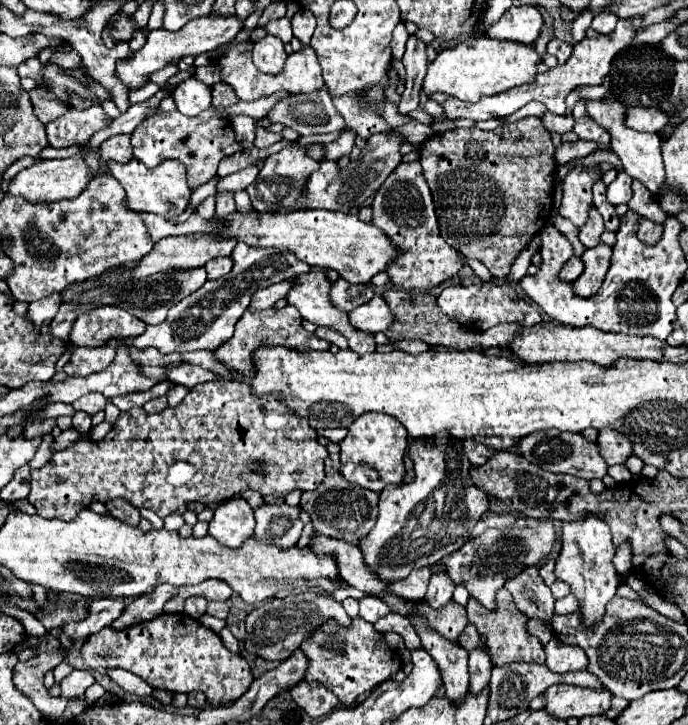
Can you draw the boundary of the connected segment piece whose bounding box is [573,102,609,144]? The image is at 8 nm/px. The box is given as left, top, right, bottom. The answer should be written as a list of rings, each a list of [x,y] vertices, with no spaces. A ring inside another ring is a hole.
[[[577,102],[573,116],[575,116],[573,132],[581,140],[589,140],[589,142],[595,142],[595,144],[609,144],[609,132],[589,118],[589,114],[585,110],[585,102]]]

